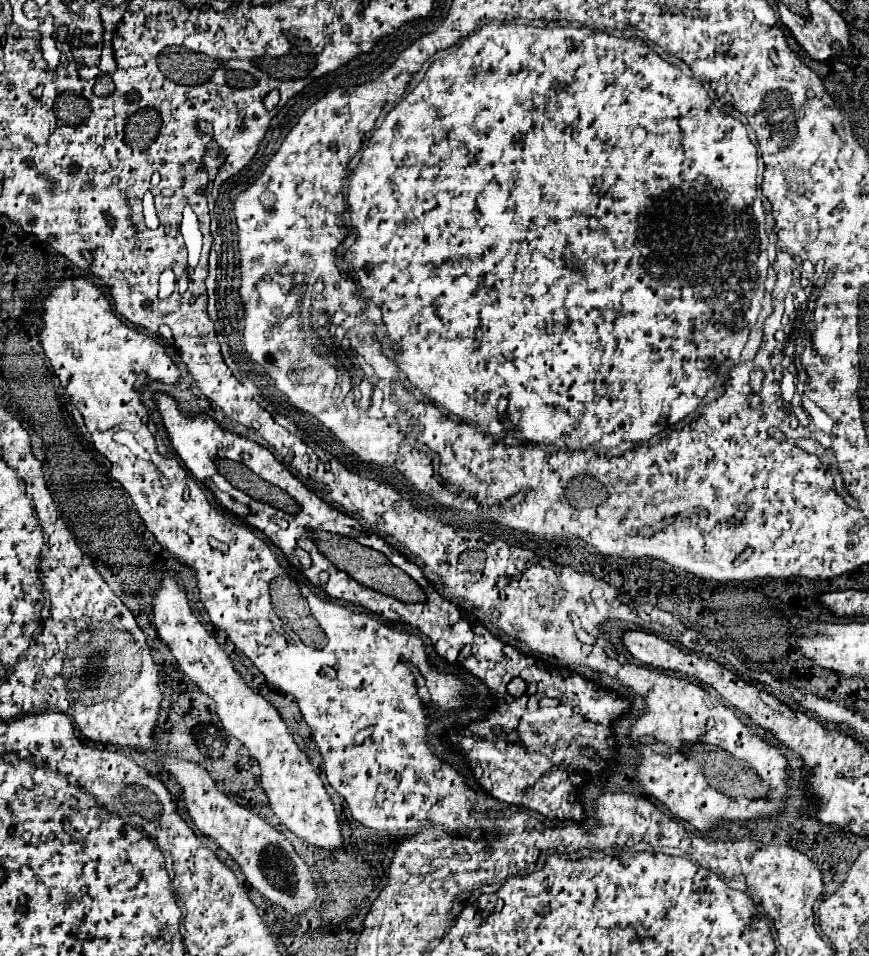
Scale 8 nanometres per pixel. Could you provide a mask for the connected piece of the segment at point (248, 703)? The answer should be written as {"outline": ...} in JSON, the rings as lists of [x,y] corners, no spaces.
{"outline":[[[176,572],[164,574],[162,590],[158,590],[154,596],[154,622],[158,636],[172,650],[180,670],[216,702],[216,712],[224,730],[236,736],[248,748],[252,758],[258,760],[262,770],[262,790],[266,792],[270,808],[280,818],[280,822],[314,848],[342,848],[344,840],[340,832],[340,820],[336,818],[332,800],[308,756],[296,746],[278,710],[244,684],[244,680],[234,670],[232,660],[216,642],[214,634],[210,634],[208,628],[196,620],[192,608],[186,602],[186,592],[178,586]]]}

